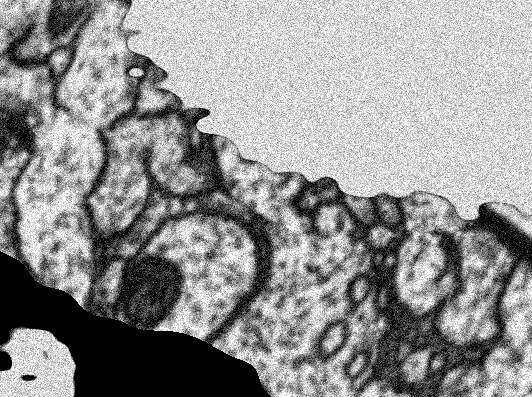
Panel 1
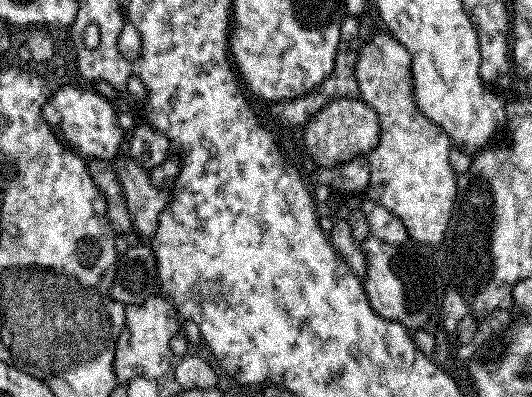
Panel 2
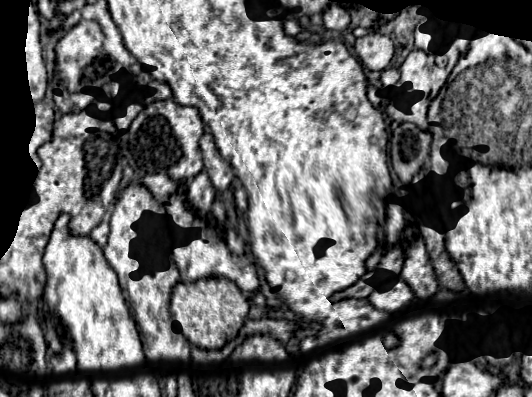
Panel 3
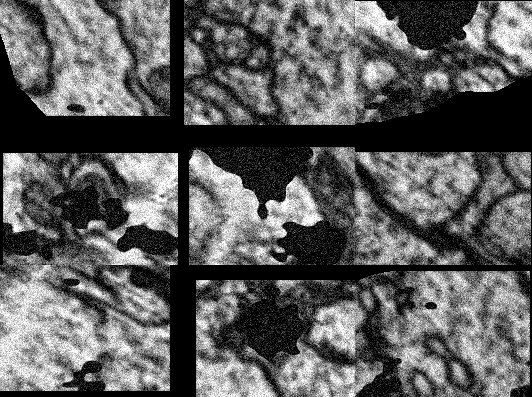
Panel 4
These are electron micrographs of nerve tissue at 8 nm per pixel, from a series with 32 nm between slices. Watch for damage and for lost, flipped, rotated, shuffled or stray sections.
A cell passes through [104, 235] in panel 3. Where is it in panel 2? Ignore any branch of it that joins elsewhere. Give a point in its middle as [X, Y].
[460, 162]

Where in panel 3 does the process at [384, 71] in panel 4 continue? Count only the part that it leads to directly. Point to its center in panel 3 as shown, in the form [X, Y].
[377, 51]

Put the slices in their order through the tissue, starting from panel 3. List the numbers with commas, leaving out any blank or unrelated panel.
3, 1, 2, 4

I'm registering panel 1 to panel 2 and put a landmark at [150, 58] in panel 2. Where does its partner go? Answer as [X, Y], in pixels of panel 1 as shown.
[326, 318]

